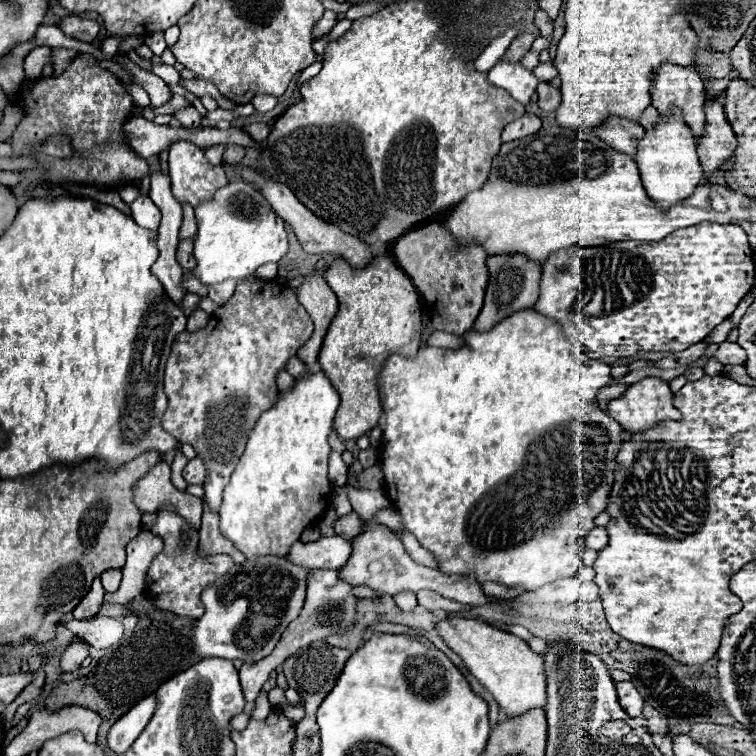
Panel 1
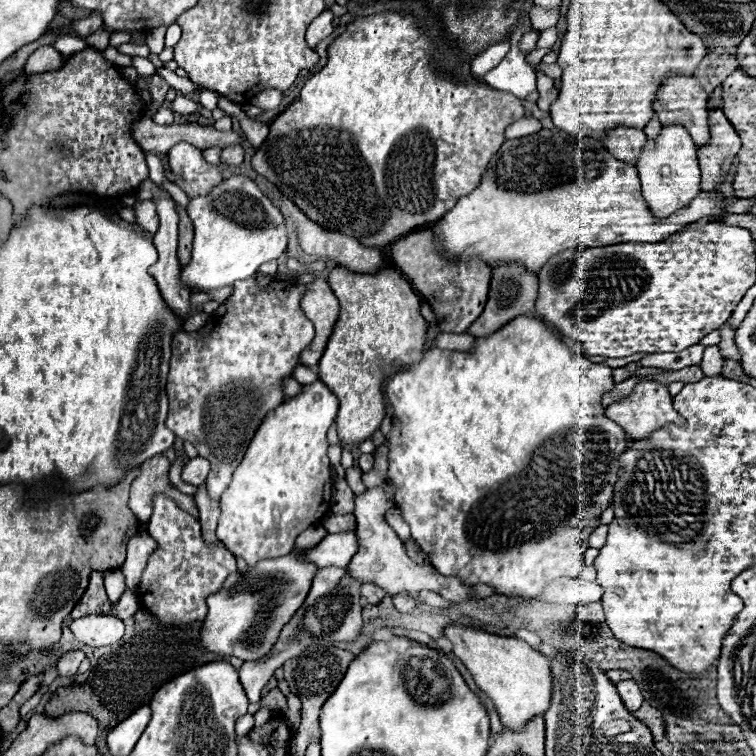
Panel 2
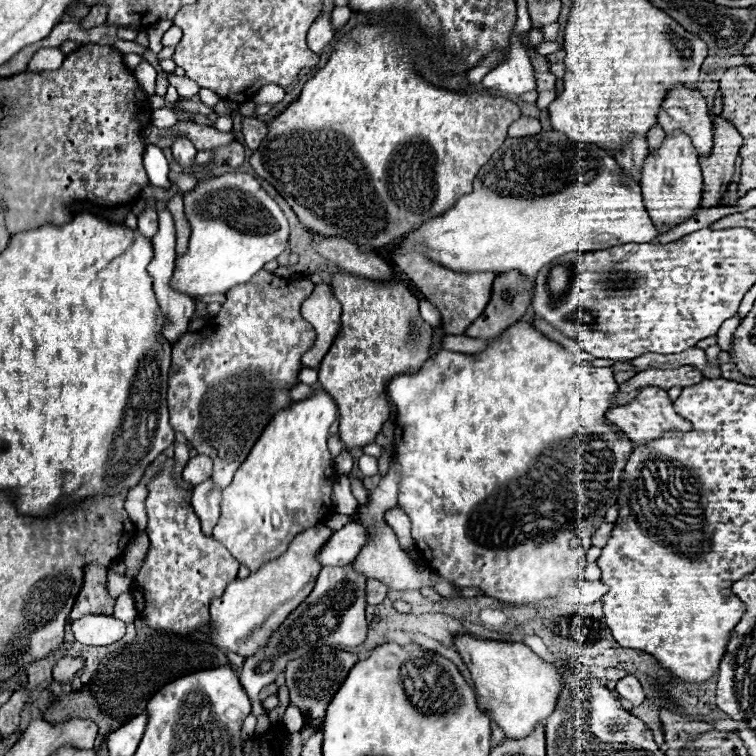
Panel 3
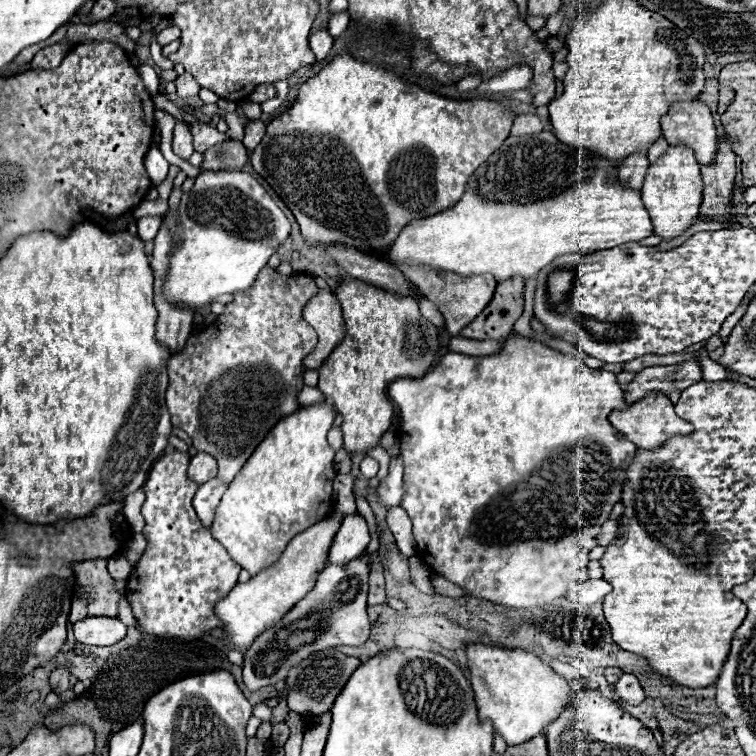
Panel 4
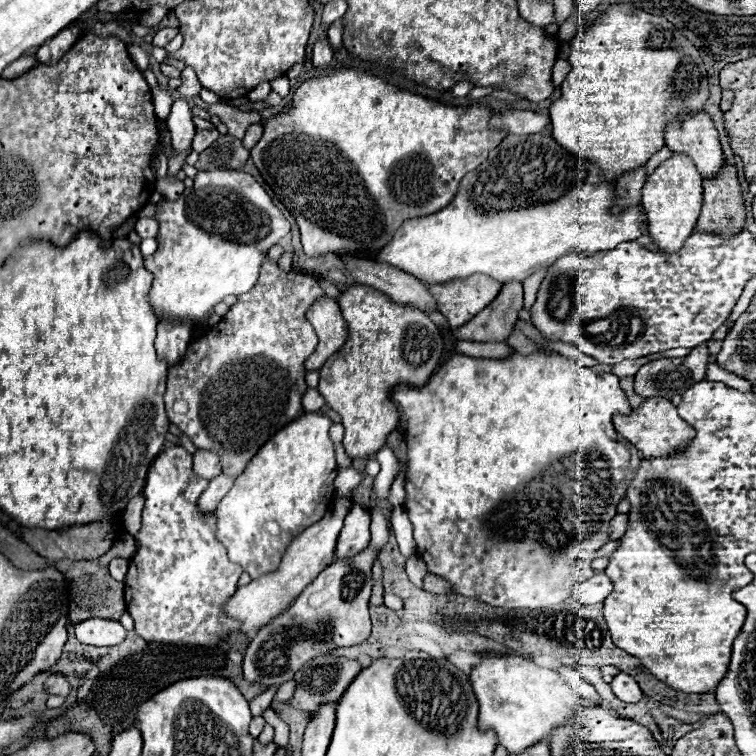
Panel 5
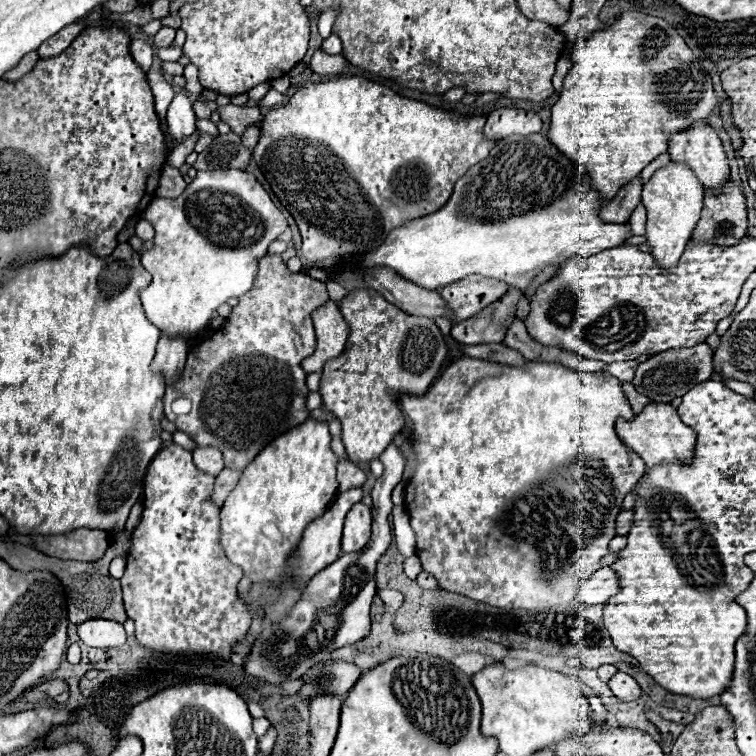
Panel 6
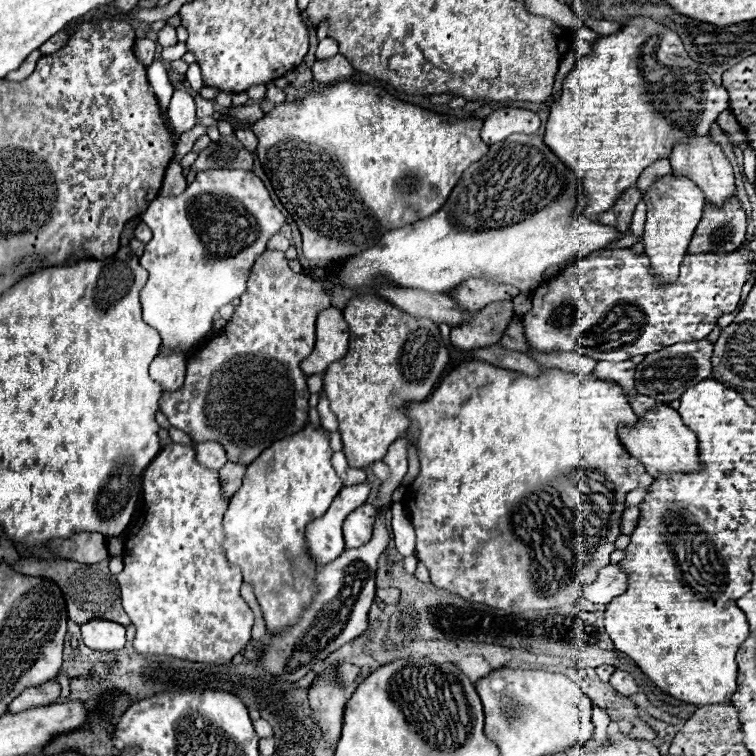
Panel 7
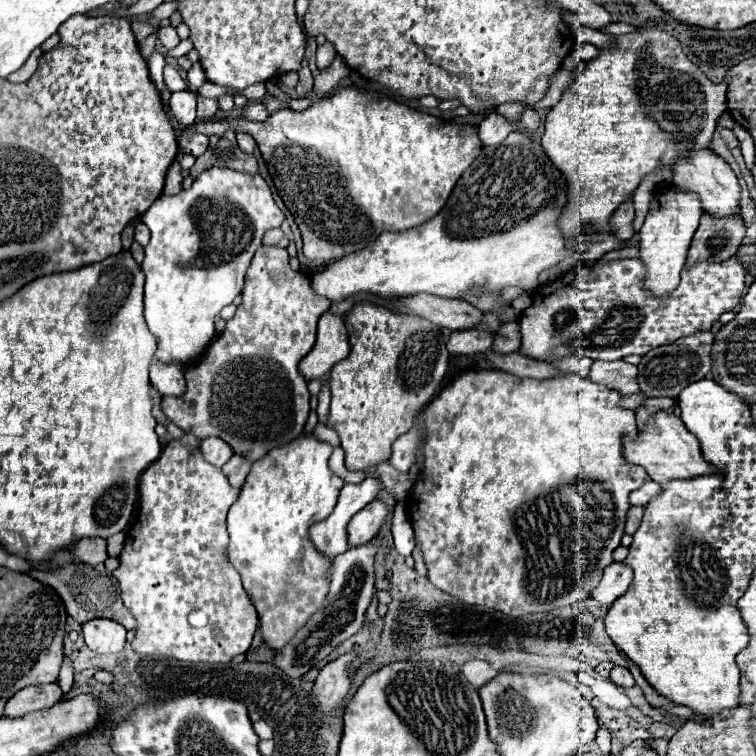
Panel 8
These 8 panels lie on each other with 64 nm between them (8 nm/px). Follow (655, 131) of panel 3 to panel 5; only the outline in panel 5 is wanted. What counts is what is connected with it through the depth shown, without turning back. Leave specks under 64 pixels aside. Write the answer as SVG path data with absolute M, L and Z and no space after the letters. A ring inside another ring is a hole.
M662 148L660 152L656 152L656 154L648 160L648 164L646 164L646 174L652 174L664 160L668 160L668 156L672 156L672 152L670 152L668 148Z

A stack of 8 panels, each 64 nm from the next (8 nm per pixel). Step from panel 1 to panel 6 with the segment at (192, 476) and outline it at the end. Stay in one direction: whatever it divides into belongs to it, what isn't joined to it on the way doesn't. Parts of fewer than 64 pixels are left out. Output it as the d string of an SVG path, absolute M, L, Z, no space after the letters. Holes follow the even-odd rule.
M198 446L194 450L194 464L208 472L208 474L218 474L222 468L224 468L224 458L222 458L222 452L218 448L212 448L212 446Z

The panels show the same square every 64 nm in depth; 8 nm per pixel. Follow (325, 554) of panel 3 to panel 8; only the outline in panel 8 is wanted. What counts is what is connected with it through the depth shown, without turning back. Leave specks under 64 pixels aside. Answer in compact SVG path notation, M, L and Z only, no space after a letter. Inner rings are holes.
M374 500L364 510L360 510L348 524L348 544L350 546L362 546L368 544L386 522L390 508L382 500Z

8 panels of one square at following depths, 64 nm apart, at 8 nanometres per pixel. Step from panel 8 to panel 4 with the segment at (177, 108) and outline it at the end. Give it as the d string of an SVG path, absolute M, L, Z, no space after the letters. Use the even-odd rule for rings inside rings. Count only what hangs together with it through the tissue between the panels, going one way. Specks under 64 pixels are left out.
M176 118L176 124L174 124L174 144L172 144L172 148L174 148L174 152L176 152L180 158L184 158L184 160L188 160L190 154L194 152L194 148L192 148L190 124L188 124L186 120Z

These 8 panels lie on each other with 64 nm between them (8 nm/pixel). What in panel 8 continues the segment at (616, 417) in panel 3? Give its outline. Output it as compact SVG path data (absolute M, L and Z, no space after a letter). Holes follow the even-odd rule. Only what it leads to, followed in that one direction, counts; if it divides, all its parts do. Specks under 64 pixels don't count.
M656 412L652 418L648 418L644 432L640 432L636 440L624 438L624 458L630 464L642 466L658 484L668 484L672 480L690 480L716 472L716 468L712 464L706 464L702 458L696 436L688 432L682 420L670 412Z

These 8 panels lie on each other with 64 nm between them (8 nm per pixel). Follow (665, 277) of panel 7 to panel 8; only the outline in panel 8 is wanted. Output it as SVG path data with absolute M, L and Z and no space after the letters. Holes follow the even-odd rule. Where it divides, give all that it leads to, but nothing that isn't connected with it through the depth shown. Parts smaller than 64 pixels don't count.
M670 186L662 194L656 194L650 202L650 212L646 216L646 222L642 224L638 232L638 246L640 254L638 258L642 260L646 268L646 276L642 280L644 288L652 292L656 298L664 298L670 292L674 292L680 284L680 272L686 264L686 252L690 248L690 240L698 228L702 210L700 210L700 200L692 192L684 192L678 186Z

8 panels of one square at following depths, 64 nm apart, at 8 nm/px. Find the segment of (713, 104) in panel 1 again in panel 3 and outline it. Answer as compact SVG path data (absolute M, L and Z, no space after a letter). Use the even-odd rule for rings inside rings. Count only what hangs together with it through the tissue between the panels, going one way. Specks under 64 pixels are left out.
M720 116L714 120L714 148L710 156L700 158L702 176L704 176L704 192L702 206L722 206L722 196L734 176L734 160L738 158L738 150L742 144L742 136Z

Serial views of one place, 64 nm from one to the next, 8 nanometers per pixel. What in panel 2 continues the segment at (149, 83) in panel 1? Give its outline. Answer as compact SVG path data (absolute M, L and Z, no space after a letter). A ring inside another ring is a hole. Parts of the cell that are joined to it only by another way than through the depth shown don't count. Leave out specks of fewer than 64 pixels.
M154 74L148 82L150 82L150 94L152 94L152 98L154 98L158 104L162 104L170 86L168 86L166 80L164 80L162 76L158 76L158 74Z

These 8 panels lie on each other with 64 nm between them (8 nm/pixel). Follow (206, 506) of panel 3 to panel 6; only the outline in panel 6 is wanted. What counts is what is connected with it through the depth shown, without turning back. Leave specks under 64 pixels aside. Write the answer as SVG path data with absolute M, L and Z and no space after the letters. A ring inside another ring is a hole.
M224 468L218 476L216 476L216 490L214 490L214 502L220 506L226 498L228 498L228 494L234 490L234 486L238 484L238 480L240 480L240 476L242 476L242 472L240 470L232 470L232 468Z

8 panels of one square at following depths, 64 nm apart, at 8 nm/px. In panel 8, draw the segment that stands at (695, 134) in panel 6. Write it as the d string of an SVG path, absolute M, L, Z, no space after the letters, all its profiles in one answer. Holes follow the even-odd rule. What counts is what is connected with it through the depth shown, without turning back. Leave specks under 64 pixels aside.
M710 148L694 152L692 156L678 160L674 168L674 184L678 184L686 192L694 192L700 198L702 212L716 216L716 218L728 218L740 214L740 186L738 178L732 172L732 168L716 156Z

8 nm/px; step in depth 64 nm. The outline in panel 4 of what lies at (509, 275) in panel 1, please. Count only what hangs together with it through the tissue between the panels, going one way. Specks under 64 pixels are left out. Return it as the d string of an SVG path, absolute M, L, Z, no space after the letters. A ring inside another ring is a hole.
M514 276L498 282L492 302L472 320L458 336L470 340L498 340L502 342L510 332L514 322L522 316L524 308L524 278Z

